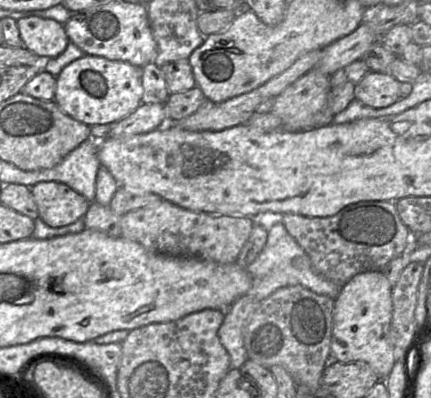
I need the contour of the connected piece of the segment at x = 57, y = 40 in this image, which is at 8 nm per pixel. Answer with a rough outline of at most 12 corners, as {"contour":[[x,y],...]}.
{"contour":[[29,16],[16,22],[23,47],[41,59],[70,42],[64,25]]}

